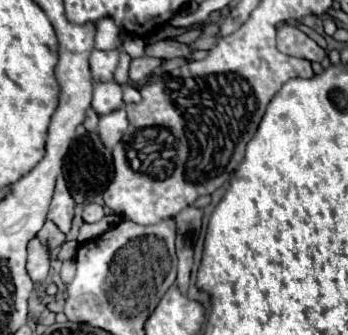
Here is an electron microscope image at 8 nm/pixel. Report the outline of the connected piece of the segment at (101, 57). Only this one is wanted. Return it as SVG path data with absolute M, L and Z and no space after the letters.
M93 49L89 63L91 63L91 73L95 81L111 81L113 71L119 63L119 49L111 49L111 51Z

